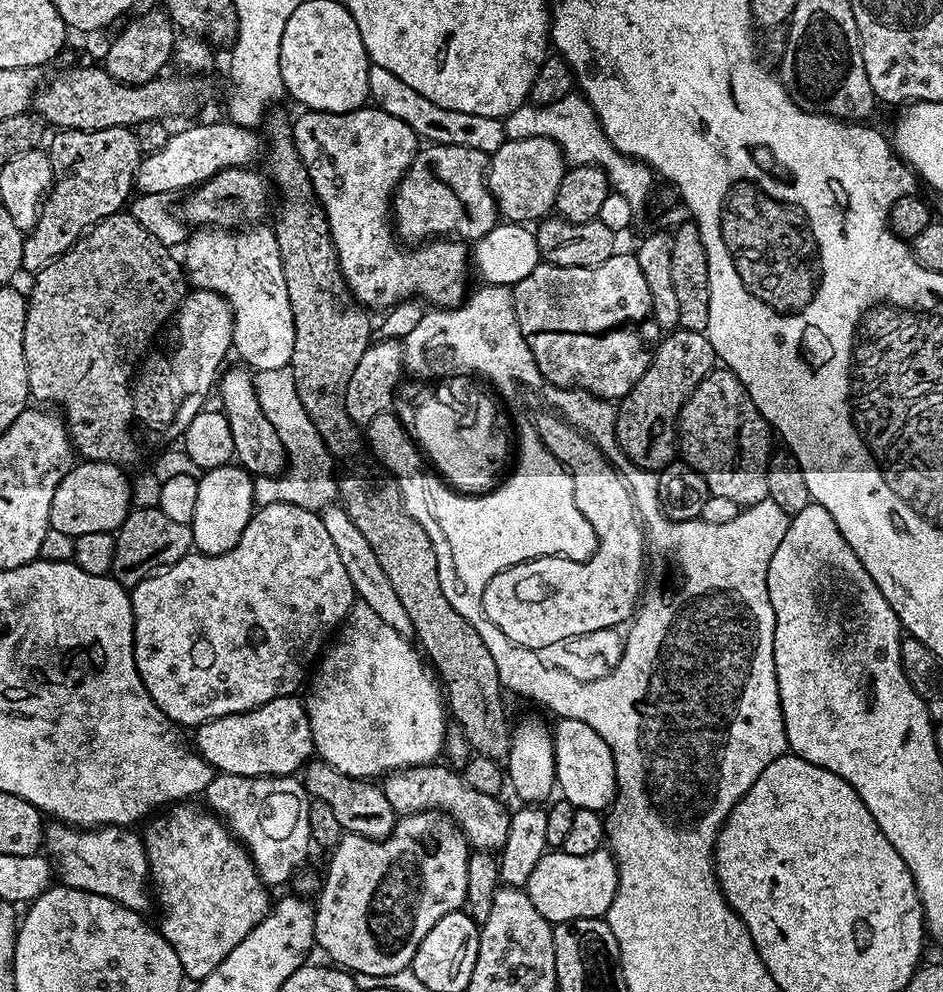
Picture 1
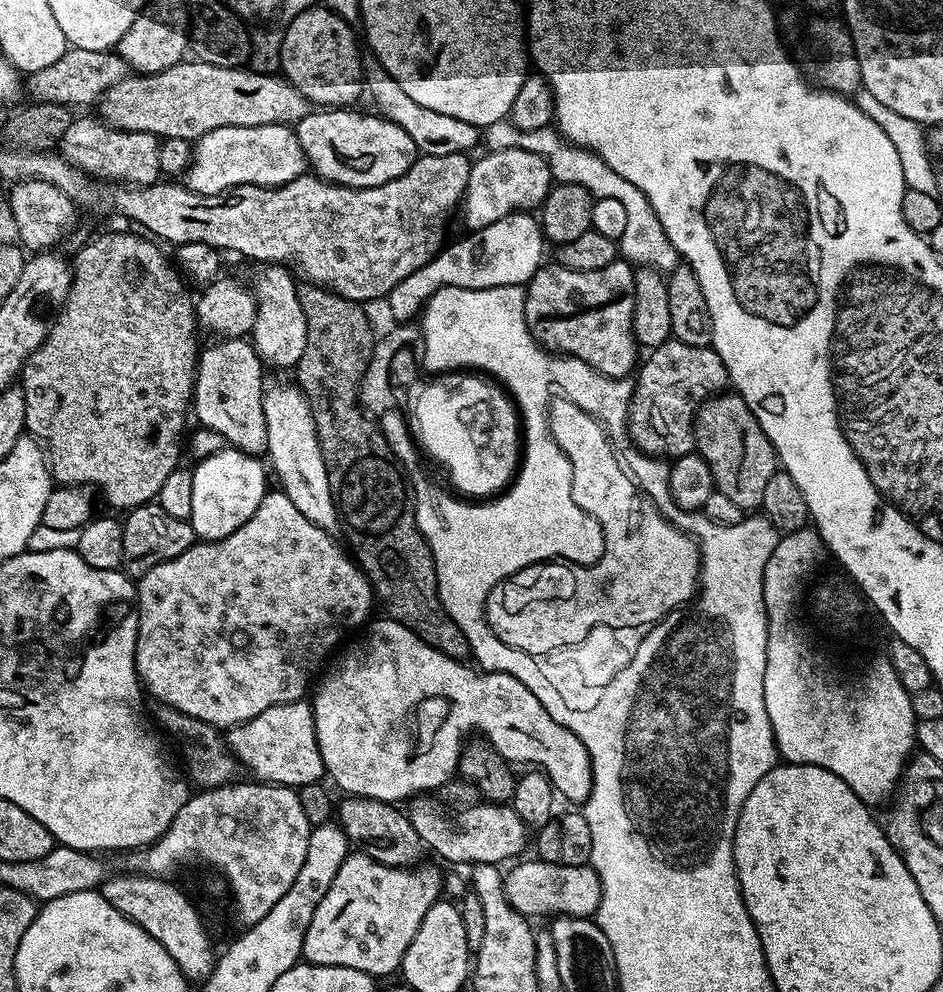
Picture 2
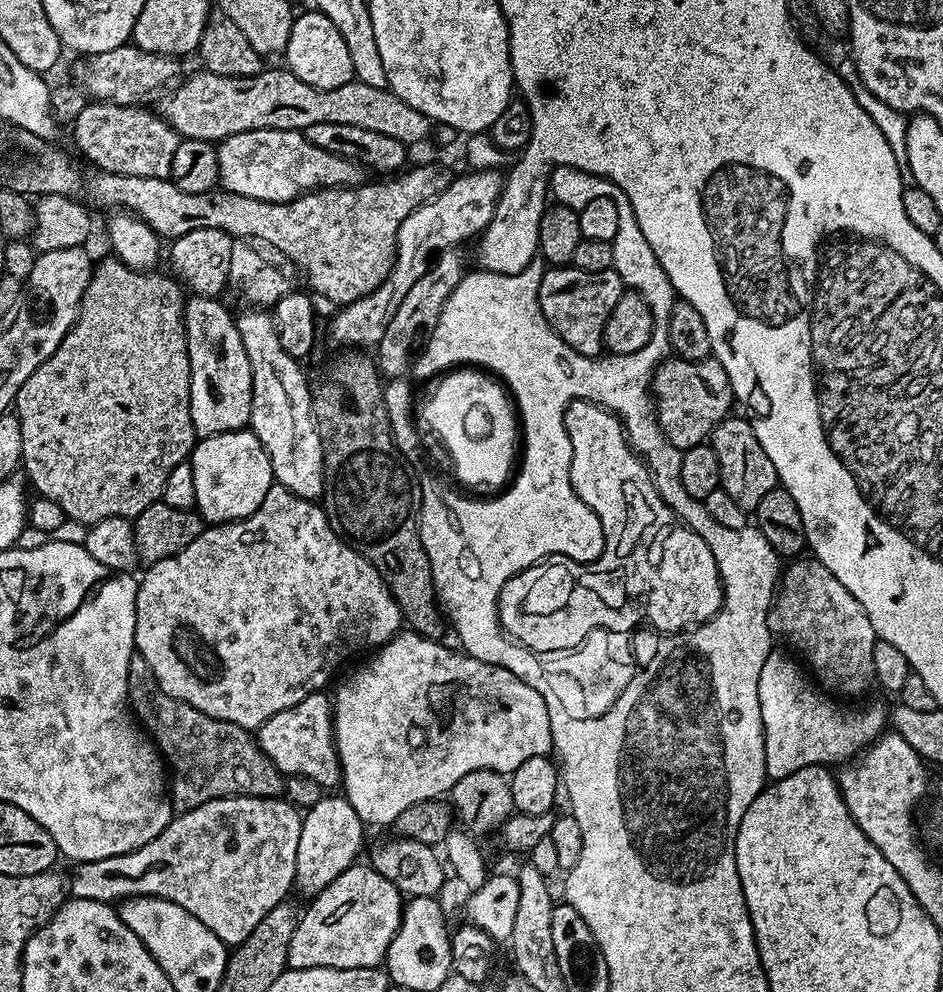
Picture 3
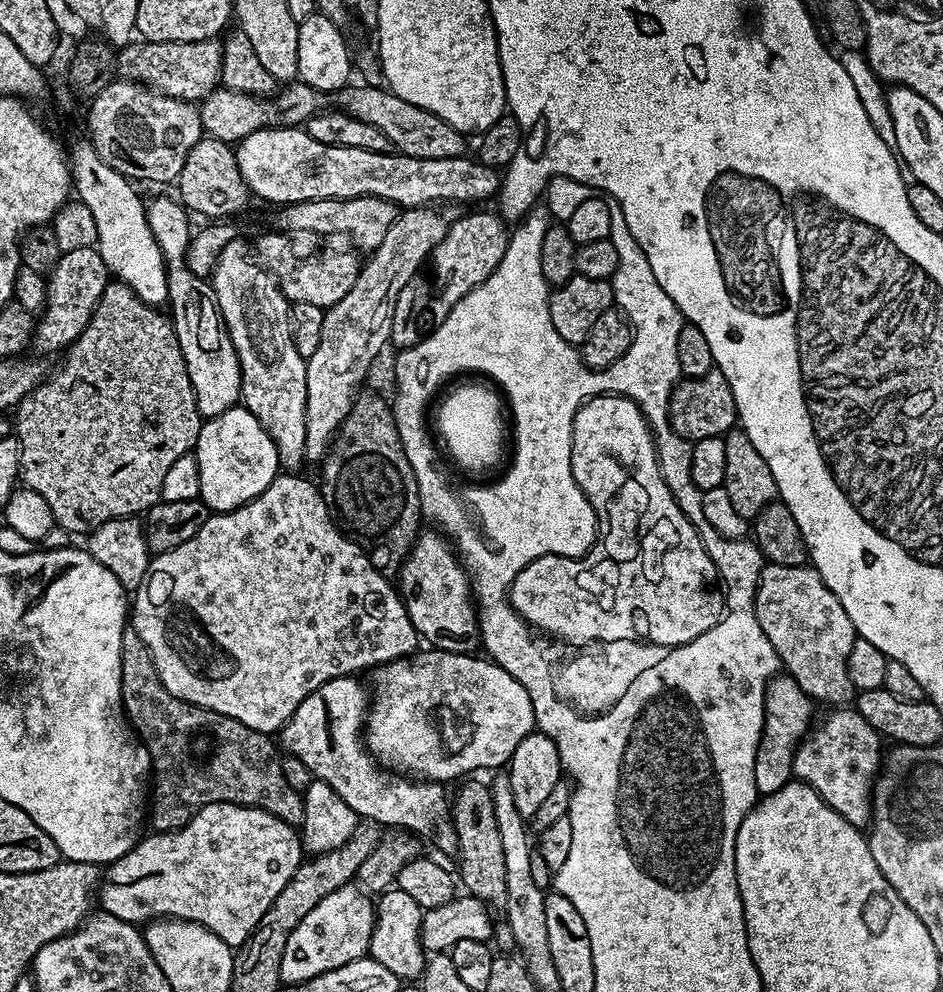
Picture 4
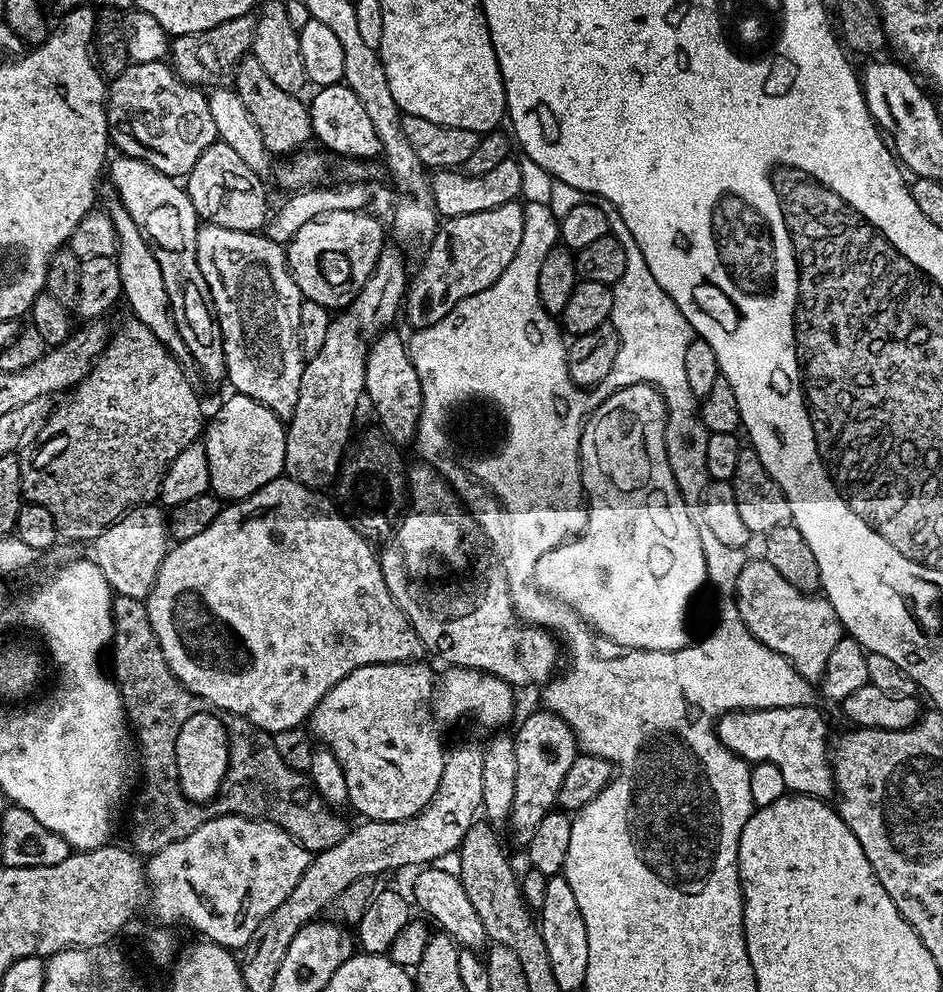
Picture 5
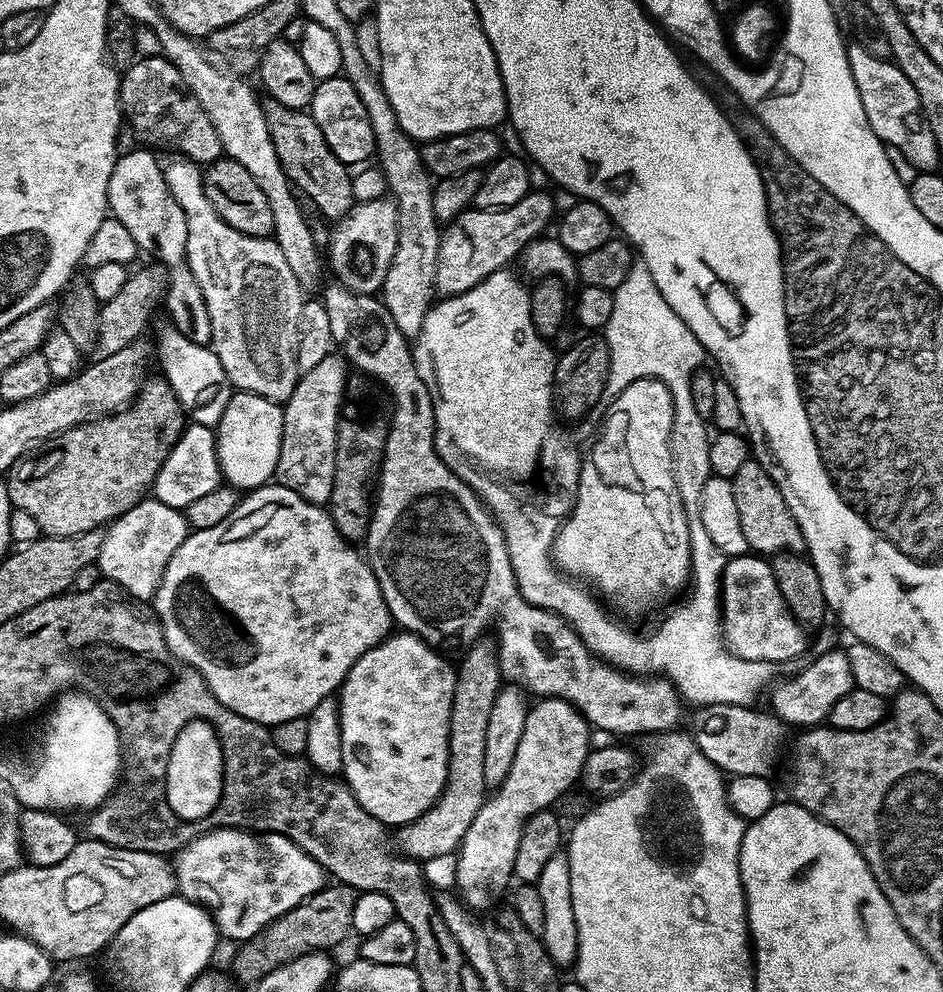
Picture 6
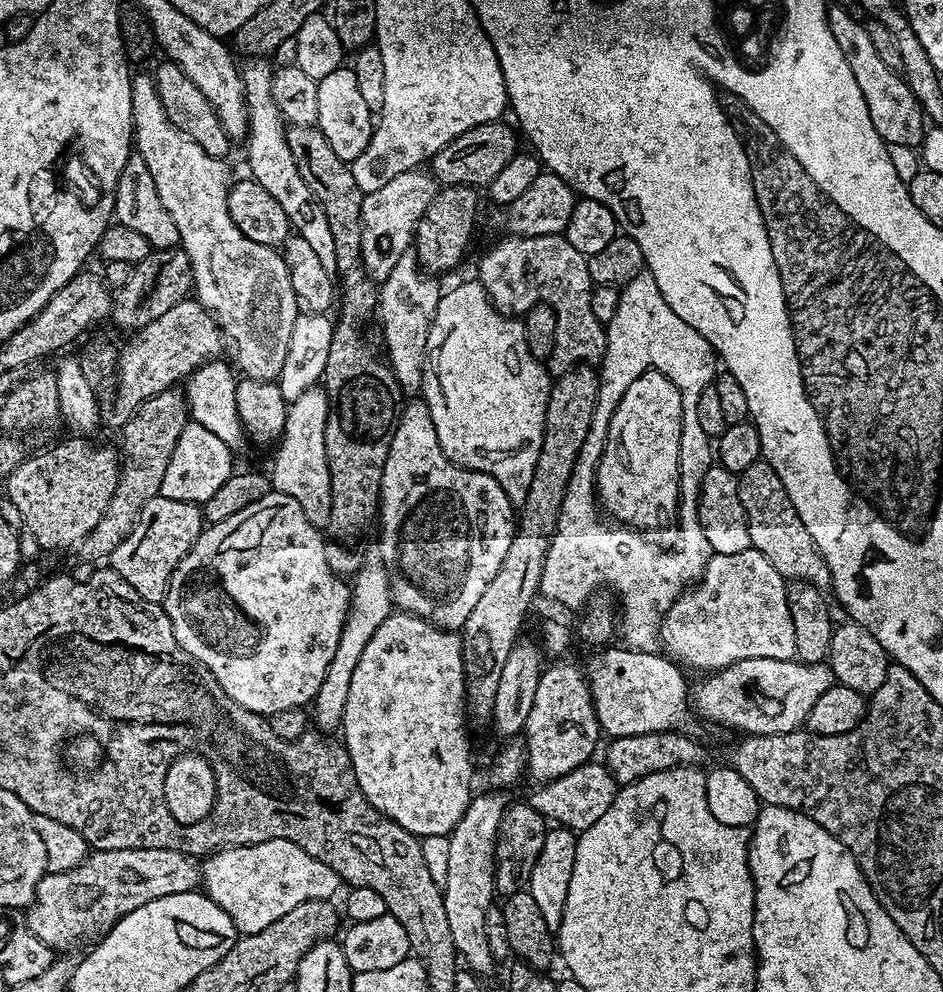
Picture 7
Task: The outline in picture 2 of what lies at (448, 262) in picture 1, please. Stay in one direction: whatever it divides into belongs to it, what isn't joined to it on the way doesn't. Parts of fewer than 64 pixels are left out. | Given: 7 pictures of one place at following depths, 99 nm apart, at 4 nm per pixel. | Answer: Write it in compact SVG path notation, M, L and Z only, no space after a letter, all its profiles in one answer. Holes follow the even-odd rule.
M332 106L327 110L313 110L294 126L298 142L308 159L308 168L321 180L330 184L344 184L347 188L382 186L410 170L418 158L412 138L390 120L379 114L367 116L351 112L348 106Z

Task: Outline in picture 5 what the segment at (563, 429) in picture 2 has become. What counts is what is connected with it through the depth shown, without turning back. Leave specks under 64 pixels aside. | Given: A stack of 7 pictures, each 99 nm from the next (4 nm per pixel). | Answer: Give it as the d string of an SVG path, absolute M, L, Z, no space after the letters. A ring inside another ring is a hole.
M635 384L619 388L591 409L588 419L584 422L584 432L580 435L580 481L584 484L584 495L587 497L588 504L588 521L585 530L581 535L565 540L556 549L546 550L546 554L538 558L531 579L536 581L536 587L547 596L553 596L573 608L588 623L588 627L596 636L608 632L608 636L616 636L616 640L624 640L624 646L632 646L634 649L641 647L676 652L690 643L688 615L692 612L692 603L695 602L696 595L703 590L704 584L709 583L709 578L706 570L706 554L702 554L702 538L698 538L696 529L697 521L692 520L691 514L688 513L691 512L689 505L685 504L676 485L674 474L670 470L667 434L668 407L660 397L660 391L650 384Z

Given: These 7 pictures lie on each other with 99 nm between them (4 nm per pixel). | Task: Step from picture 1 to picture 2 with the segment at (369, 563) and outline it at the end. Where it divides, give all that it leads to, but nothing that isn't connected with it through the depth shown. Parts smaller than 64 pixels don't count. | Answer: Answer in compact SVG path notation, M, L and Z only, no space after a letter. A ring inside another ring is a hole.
M265 379L264 414L268 439L266 456L271 471L273 468L280 479L279 487L288 495L290 502L298 506L299 512L314 522L314 526L333 534L339 533L342 521L336 512L336 503L330 490L330 478L326 474L326 462L322 458L316 423L303 392L295 383Z

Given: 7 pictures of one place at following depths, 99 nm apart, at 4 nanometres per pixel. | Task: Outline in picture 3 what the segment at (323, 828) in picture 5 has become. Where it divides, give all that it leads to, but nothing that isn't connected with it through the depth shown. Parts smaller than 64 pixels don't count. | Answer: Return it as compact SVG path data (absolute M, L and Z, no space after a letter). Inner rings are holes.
M139 654L133 655L128 671L128 703L133 716L141 728L156 742L160 755L164 757L167 775L170 777L170 795L172 807L177 813L189 812L211 800L227 796L257 796L258 798L280 798L284 796L284 773L278 771L274 762L260 748L255 735L249 729L238 726L234 722L226 722L218 718L210 718L210 714L202 714L202 710L194 710L186 702L178 698L170 698L158 686L154 678L154 670Z

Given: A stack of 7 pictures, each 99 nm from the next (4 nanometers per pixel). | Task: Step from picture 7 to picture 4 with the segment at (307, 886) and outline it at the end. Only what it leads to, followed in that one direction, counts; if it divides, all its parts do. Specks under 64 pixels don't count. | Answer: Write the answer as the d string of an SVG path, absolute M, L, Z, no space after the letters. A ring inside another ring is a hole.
M208 804L202 810L195 812L183 826L175 828L173 832L156 832L151 835L145 835L140 843L134 845L125 856L118 858L103 869L102 879L98 885L99 907L114 918L122 918L126 923L137 926L144 926L161 918L192 920L195 924L200 924L204 928L210 929L214 934L218 934L218 938L222 938L222 942L226 942L230 946L239 946L247 942L248 935L256 929L262 914L266 914L266 910L270 910L274 898L278 898L278 894L282 894L282 886L286 886L286 882L290 882L290 878L302 863L302 855L300 856L302 840L293 825L287 824L282 818L278 818L266 810L247 808L241 804Z

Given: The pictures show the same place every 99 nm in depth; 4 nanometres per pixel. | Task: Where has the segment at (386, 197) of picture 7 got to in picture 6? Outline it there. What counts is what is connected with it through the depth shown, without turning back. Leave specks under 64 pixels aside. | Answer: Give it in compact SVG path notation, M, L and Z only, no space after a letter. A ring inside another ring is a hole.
M368 198L365 204L353 203L348 215L335 225L328 240L326 260L332 263L332 272L339 283L345 284L363 296L379 293L390 270L394 250L398 246L398 210L392 198Z

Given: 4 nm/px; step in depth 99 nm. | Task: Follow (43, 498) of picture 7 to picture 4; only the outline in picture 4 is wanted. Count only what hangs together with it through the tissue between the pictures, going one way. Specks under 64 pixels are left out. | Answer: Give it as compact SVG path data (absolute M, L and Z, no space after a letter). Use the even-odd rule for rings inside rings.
M110 282L82 334L72 344L69 344L63 353L64 361L57 372L49 371L43 382L32 392L21 398L14 409L14 435L20 441L20 474L19 479L23 487L34 490L46 498L50 510L54 514L57 525L68 532L84 532L96 528L119 516L136 516L147 513L149 508L161 503L160 487L162 478L166 478L166 470L178 462L178 458L189 455L195 449L196 439L200 433L202 417L196 408L194 390L190 382L190 374L186 370L186 362L182 350L178 346L176 331L172 328L171 319L164 316L163 311L157 310L153 305L142 302L134 290L125 284Z

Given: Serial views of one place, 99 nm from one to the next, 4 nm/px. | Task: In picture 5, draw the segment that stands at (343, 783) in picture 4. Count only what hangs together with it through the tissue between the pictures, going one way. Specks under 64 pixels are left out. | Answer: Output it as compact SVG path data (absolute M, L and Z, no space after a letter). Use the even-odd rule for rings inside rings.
M424 662L362 666L338 682L318 702L310 717L310 732L323 747L329 748L346 774L348 804L370 820L405 820L418 814L438 790L446 747L440 741L437 721L430 705L438 688L435 676Z

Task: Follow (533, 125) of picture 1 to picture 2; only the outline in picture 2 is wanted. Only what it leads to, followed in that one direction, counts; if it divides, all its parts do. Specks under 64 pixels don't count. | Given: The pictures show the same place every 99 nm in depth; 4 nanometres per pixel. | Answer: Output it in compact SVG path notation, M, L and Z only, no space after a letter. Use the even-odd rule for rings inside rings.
M506 118L489 123L482 130L482 142L485 149L491 152L522 149L536 153L546 161L555 183L581 185L591 193L593 199L615 198L618 202L622 202L622 206L626 206L626 231L618 241L619 255L633 266L657 270L671 270L676 267L678 257L674 246L666 238L666 230L662 230L662 222L658 222L642 190L638 190L636 186L627 182L626 178L610 170L610 166L602 162L602 158L596 152L568 143L551 125L539 130L522 131L515 128Z

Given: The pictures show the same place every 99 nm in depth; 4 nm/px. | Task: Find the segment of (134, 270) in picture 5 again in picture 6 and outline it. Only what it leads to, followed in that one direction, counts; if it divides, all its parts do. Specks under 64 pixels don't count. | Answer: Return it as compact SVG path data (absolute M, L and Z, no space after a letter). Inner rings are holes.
M171 322L165 324L160 337L154 340L158 364L160 360L160 368L164 371L161 372L163 379L167 380L174 390L178 402L184 407L191 423L215 429L234 391L226 370L222 362L218 362L218 354L212 351L209 345L199 344L186 338L186 334L178 331Z

